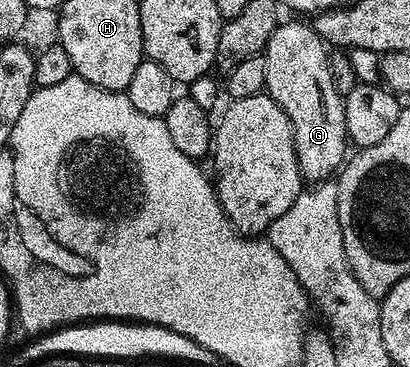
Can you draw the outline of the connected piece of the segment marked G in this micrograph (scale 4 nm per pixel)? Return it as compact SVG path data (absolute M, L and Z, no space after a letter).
M290 18L287 22L279 23L266 43L264 53L264 74L266 75L265 91L278 103L288 114L292 122L294 131L294 145L296 146L296 158L300 166L300 174L303 181L321 182L329 180L341 169L344 161L347 159L348 137L346 134L346 123L344 122L344 98L332 86L332 74L328 74L328 45L325 40L319 36L309 23L301 24L301 19Z

